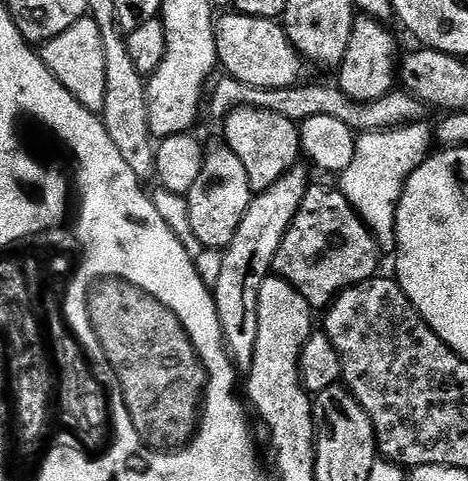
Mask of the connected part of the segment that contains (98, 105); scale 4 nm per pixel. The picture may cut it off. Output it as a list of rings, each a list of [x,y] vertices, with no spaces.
[[[90,16],[78,20],[78,24],[66,28],[62,36],[43,43],[39,47],[40,60],[56,78],[56,85],[66,88],[70,96],[93,112],[103,111],[106,104],[106,52],[102,48],[102,32]]]

